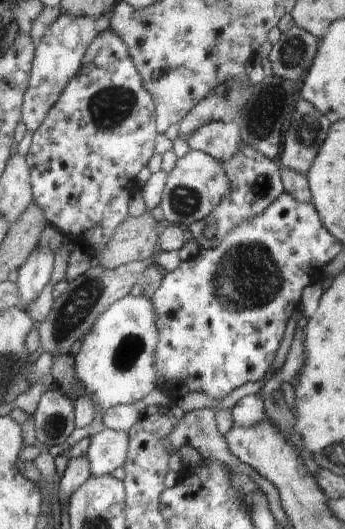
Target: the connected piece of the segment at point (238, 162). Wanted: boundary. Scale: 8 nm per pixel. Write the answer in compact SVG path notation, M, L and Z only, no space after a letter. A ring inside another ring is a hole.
M244 142L243 146L244 148L225 164L230 180L233 181L233 191L230 194L230 198L216 212L213 212L210 216L198 221L189 228L191 238L198 242L198 244L202 244L204 249L214 248L214 246L225 242L230 232L240 227L241 224L248 222L248 220L261 215L266 208L270 208L272 204L277 202L280 196L285 194L286 185L283 180L282 164L279 164L276 160L272 160L266 154L262 154L254 146L250 146ZM210 224L215 227L215 231L214 236L208 238L204 232L206 232L206 227Z

